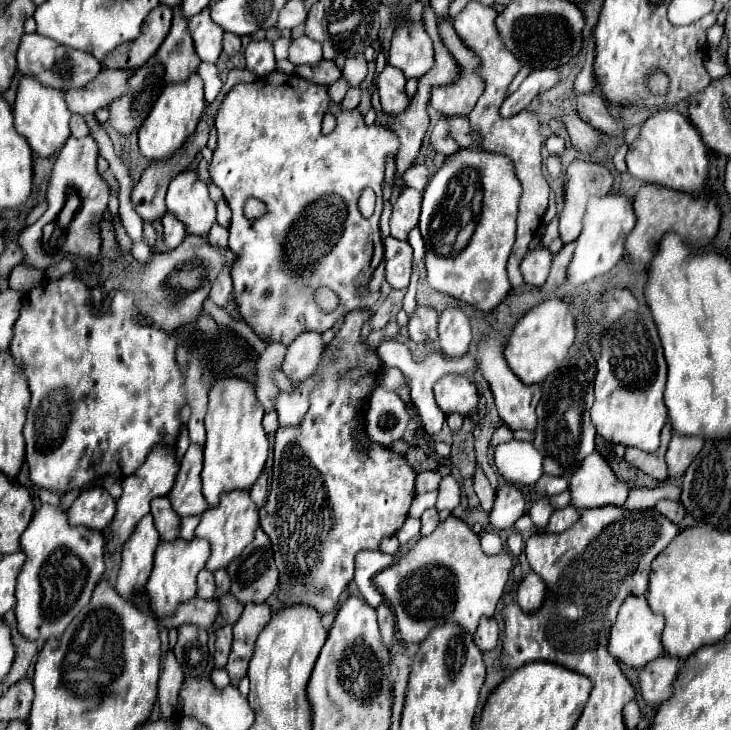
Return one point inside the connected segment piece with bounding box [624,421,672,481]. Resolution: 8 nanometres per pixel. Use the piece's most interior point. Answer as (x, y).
(653, 464)

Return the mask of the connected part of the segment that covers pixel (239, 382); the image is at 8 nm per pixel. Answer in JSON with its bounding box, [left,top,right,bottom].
[204,379,268,507]

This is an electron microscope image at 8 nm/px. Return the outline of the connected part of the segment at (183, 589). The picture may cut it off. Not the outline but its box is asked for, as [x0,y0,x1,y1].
[146,537,210,619]

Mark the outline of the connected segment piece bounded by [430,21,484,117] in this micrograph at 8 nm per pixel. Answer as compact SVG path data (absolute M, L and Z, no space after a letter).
M438 21L438 31L444 43L448 43L450 53L462 63L462 75L452 85L432 89L430 105L444 117L464 117L474 109L484 91L484 81L474 71L474 67L478 67L478 61L472 57L472 51L468 51L456 37L450 21Z

